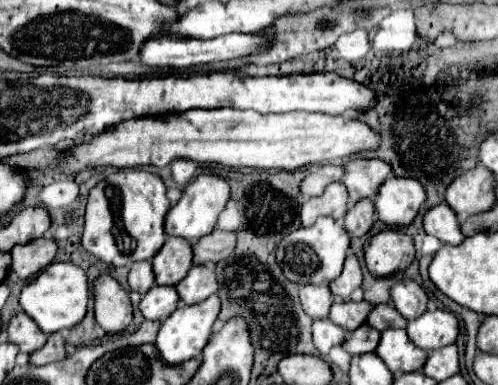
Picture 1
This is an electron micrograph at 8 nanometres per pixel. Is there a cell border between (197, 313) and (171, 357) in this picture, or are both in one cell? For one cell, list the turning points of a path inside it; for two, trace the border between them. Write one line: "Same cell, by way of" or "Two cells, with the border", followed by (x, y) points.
Same cell, by way of (184, 339), (176, 353)

